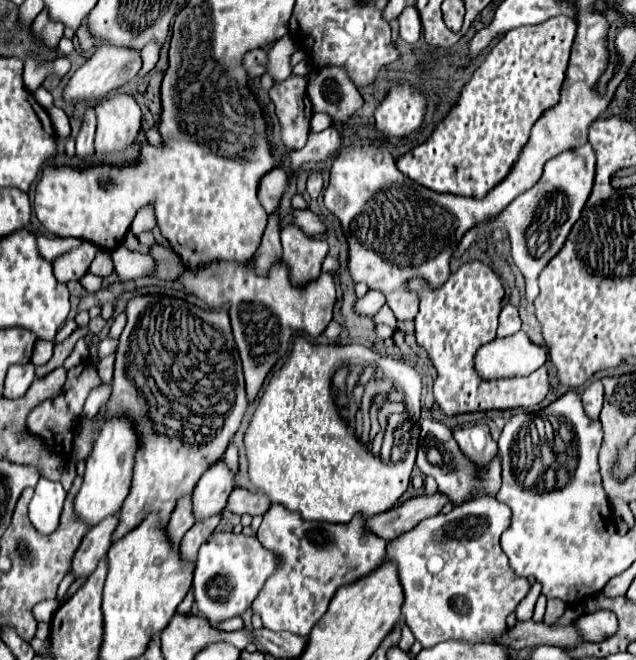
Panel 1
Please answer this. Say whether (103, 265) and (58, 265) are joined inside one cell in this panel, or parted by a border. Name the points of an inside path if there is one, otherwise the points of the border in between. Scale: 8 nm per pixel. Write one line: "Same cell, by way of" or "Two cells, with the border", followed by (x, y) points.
Two cells, with the border (88, 272), (89, 266), (91, 265), (91, 262), (93, 262), (93, 260), (95, 259), (96, 253)

